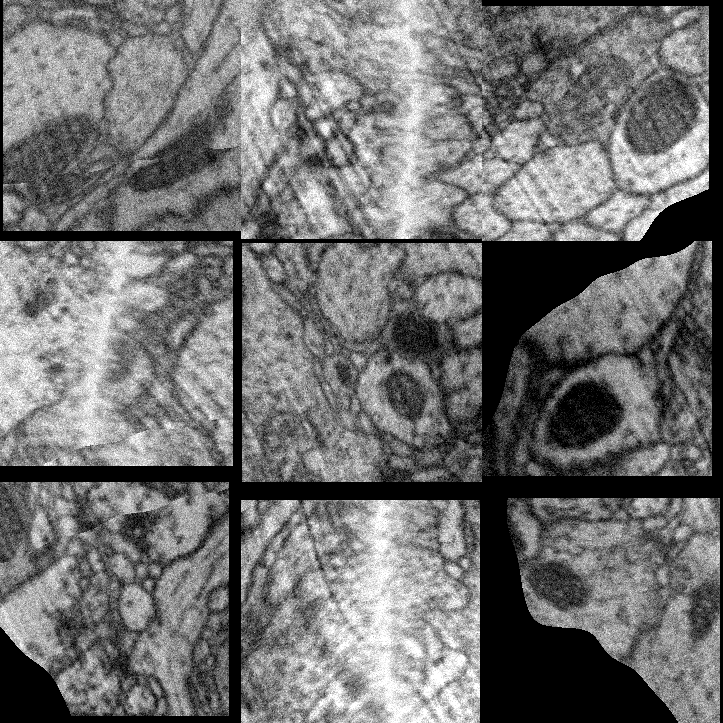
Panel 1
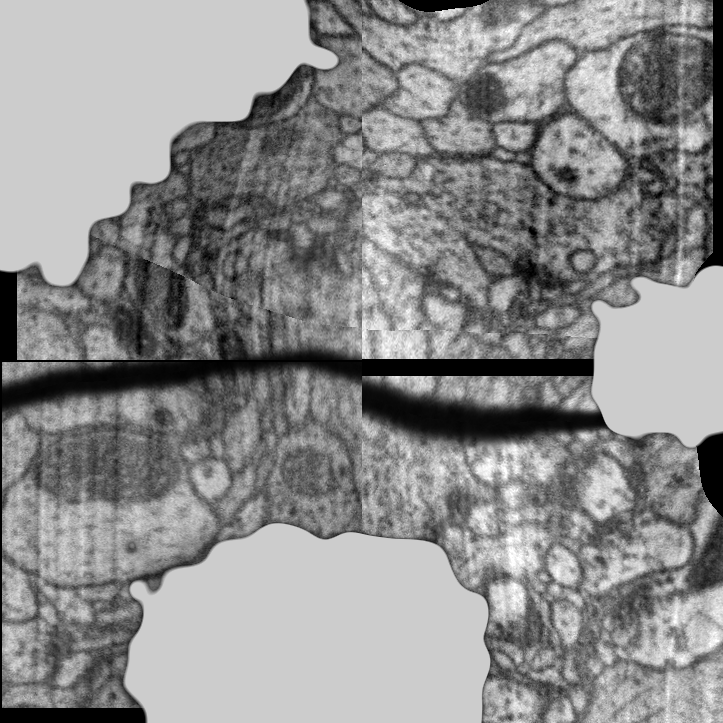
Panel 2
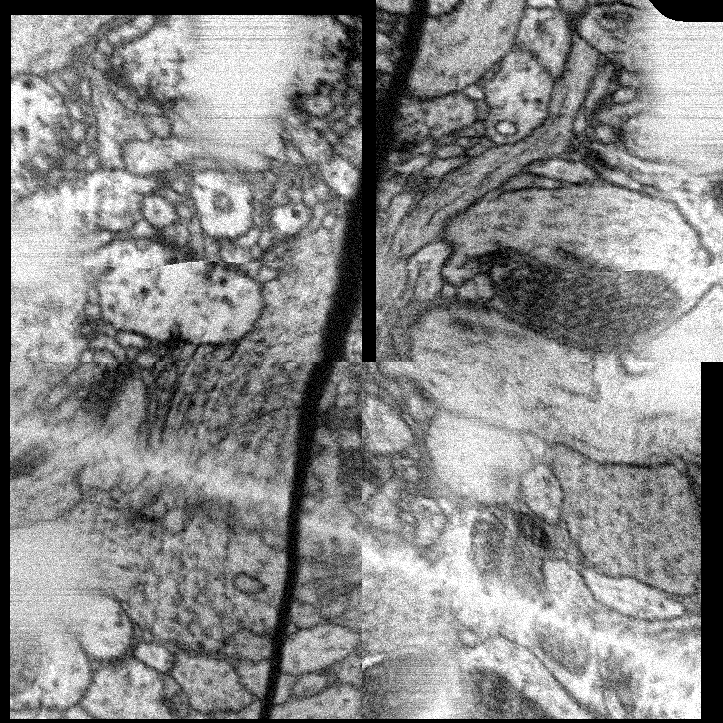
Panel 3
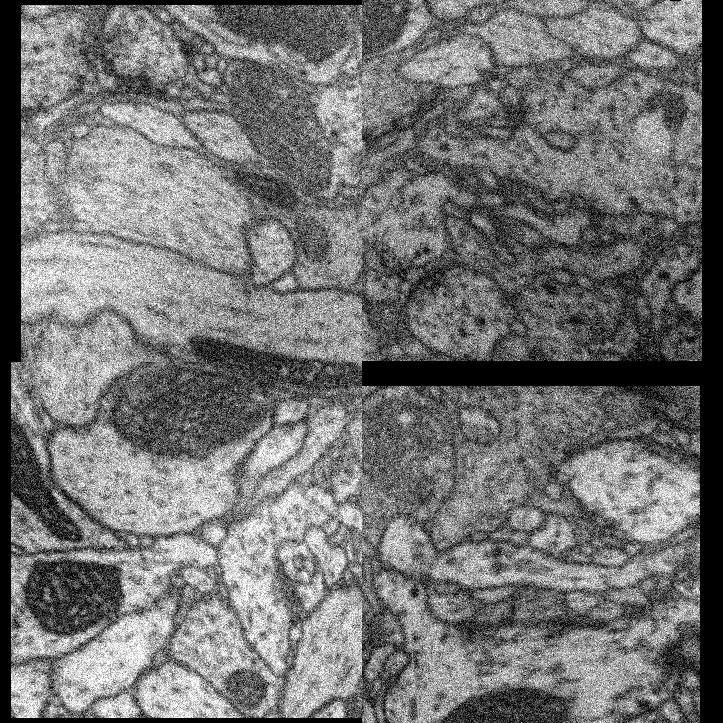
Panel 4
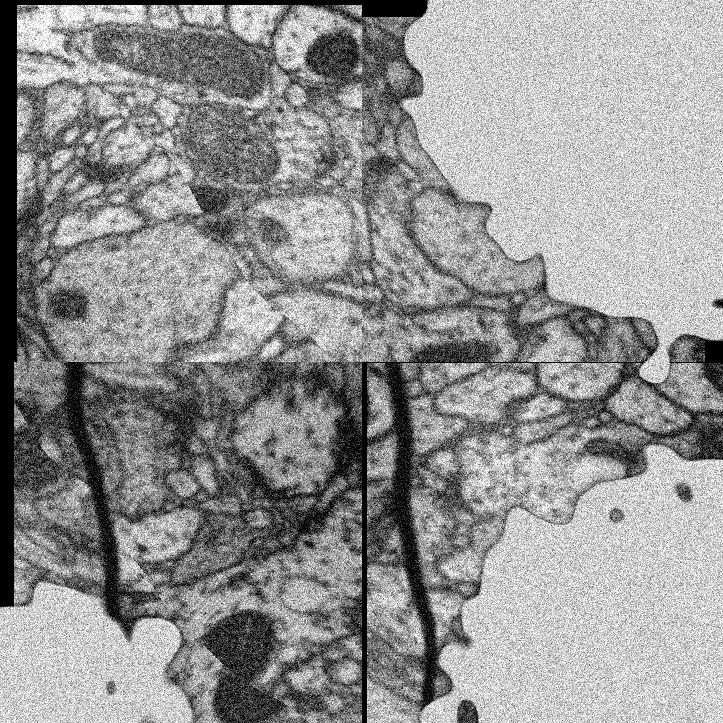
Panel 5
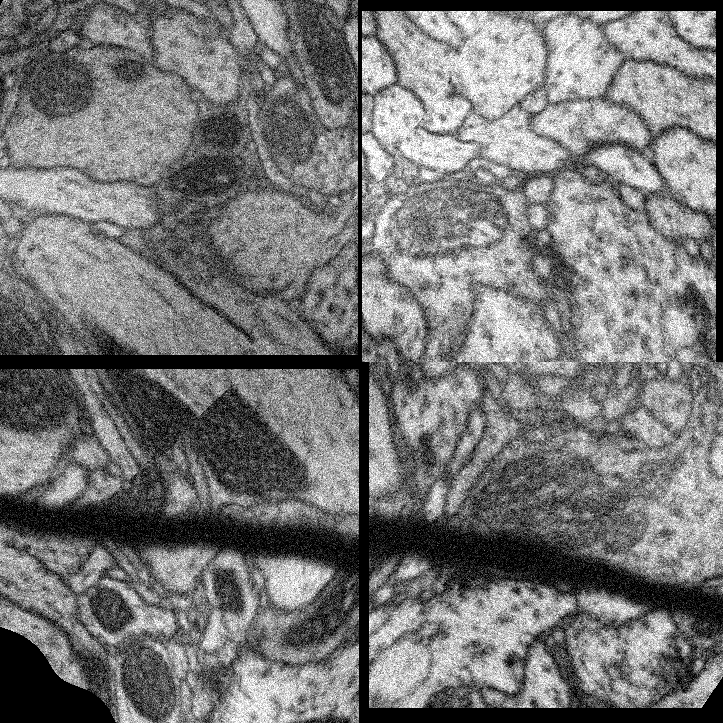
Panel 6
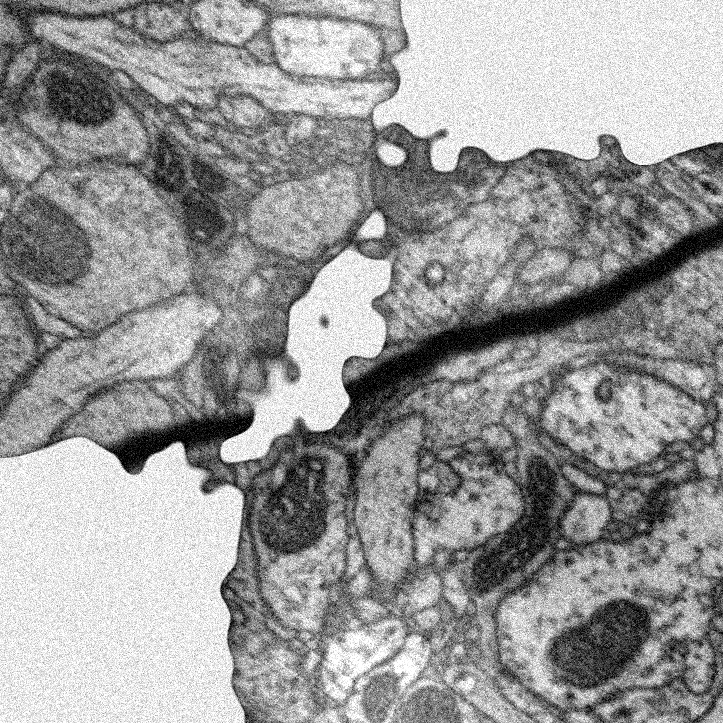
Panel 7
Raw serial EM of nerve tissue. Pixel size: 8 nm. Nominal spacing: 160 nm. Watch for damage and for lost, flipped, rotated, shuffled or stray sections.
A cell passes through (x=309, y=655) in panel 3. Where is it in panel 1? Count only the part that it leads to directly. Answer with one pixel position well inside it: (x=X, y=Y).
(x=513, y=142)

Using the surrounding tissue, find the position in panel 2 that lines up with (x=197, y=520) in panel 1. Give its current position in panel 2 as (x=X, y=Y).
(x=501, y=608)

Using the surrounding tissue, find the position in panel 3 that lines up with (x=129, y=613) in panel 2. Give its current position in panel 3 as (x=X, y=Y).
(x=540, y=155)

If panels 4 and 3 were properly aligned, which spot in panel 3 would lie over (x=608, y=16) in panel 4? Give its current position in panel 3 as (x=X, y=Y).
(x=221, y=712)

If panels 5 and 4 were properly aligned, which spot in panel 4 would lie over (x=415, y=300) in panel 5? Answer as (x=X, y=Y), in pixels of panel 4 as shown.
(x=26, y=536)

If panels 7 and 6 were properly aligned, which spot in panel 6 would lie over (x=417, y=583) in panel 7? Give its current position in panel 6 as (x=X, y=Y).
(x=208, y=574)

